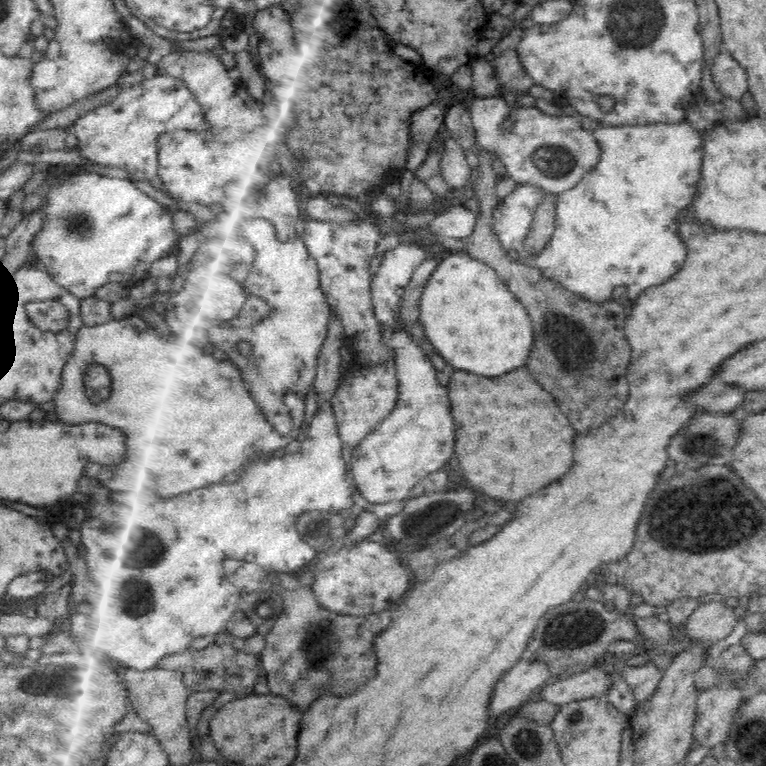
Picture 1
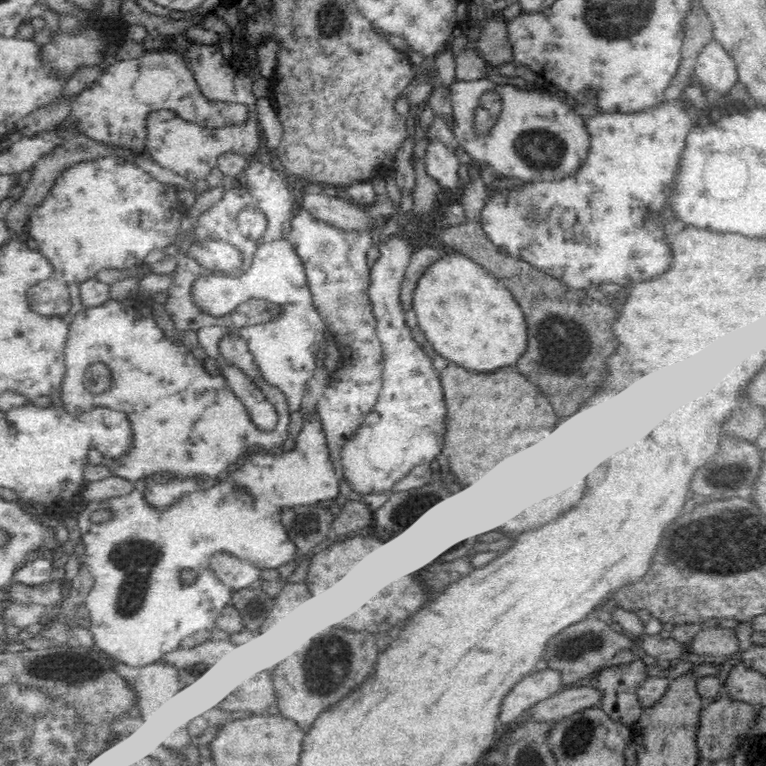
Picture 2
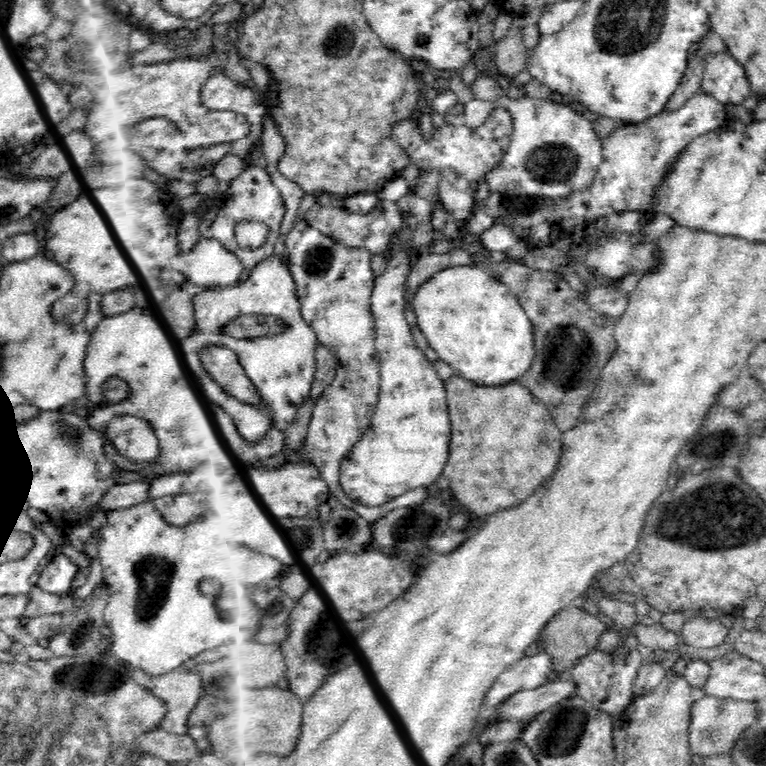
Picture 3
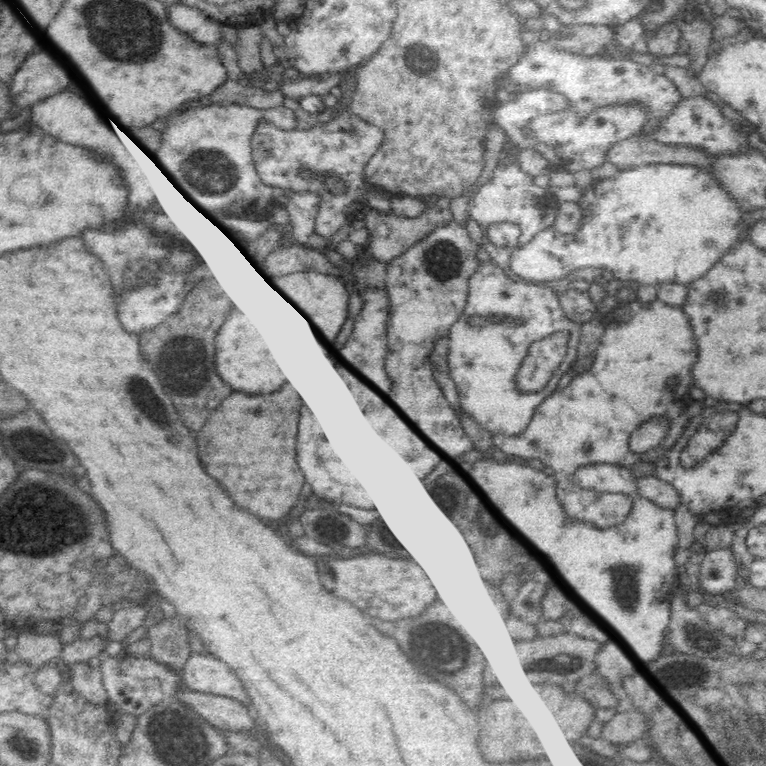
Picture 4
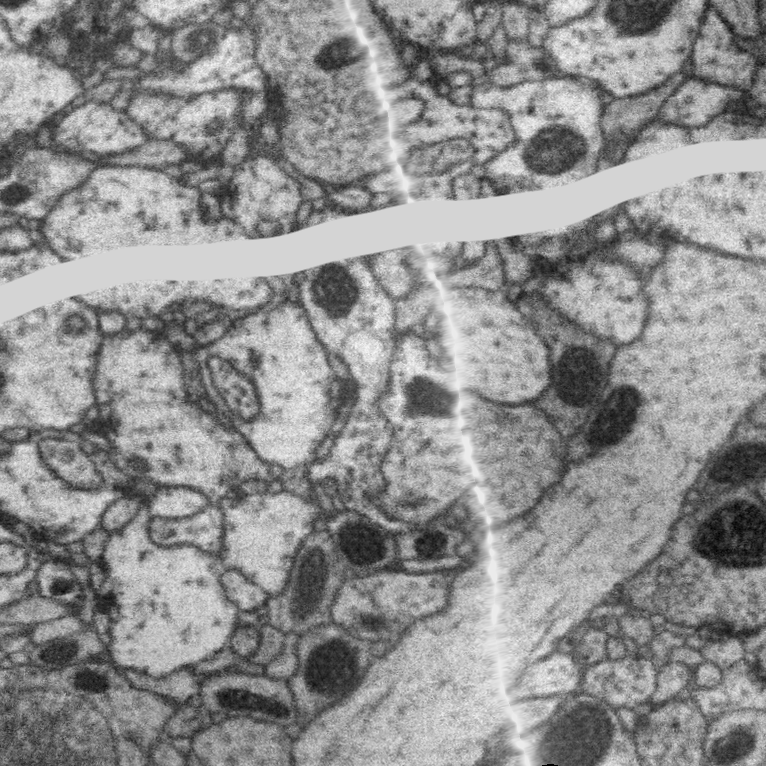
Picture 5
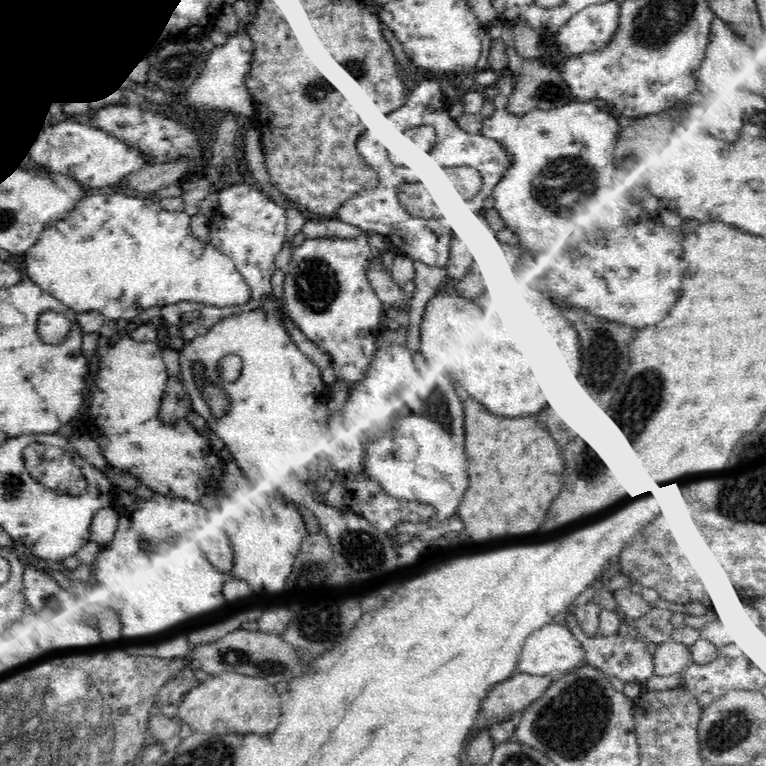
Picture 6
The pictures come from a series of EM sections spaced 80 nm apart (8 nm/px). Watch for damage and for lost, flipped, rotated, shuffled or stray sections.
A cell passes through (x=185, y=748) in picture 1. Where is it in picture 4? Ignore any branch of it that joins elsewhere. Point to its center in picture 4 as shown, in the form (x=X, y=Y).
(x=615, y=663)

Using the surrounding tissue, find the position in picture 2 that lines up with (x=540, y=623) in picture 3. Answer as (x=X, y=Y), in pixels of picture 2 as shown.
(x=559, y=635)

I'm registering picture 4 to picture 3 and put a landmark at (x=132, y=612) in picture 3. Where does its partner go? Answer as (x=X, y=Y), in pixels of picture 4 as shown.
(x=645, y=612)

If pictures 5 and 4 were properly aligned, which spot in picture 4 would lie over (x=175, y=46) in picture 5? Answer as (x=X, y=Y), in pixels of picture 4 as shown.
(x=601, y=42)

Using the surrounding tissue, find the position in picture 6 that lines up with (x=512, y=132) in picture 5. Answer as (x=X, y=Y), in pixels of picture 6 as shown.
(x=522, y=161)

